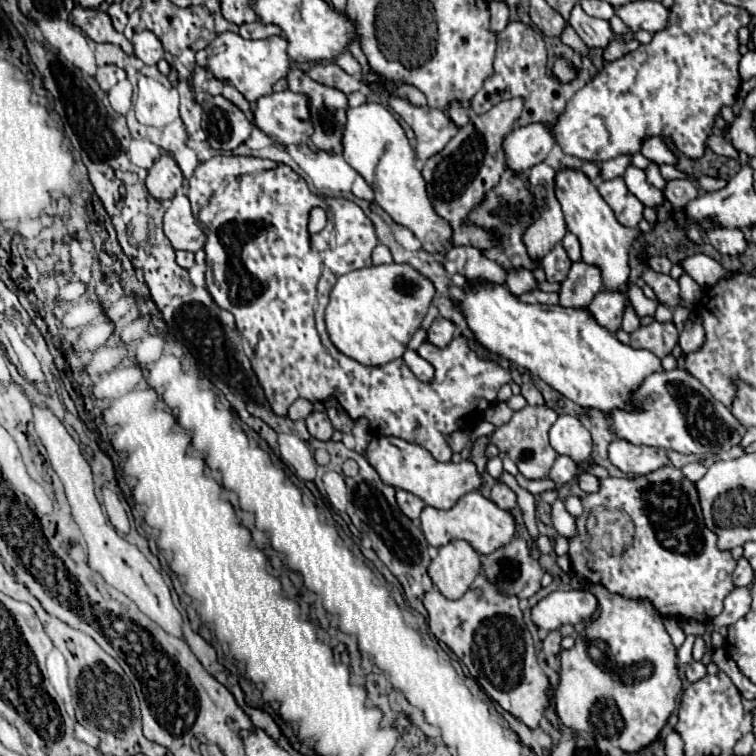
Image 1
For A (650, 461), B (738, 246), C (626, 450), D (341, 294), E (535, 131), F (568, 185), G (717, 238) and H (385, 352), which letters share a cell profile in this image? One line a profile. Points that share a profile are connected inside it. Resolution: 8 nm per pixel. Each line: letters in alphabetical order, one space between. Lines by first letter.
A C
B G
D H
E
F

